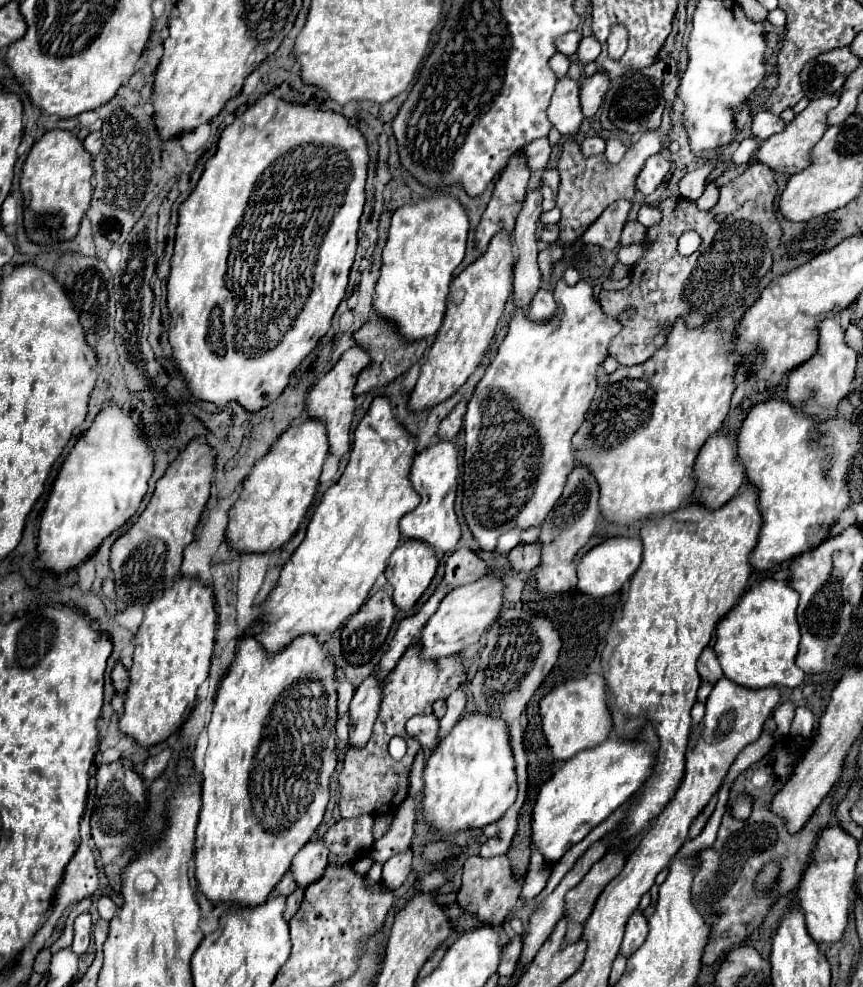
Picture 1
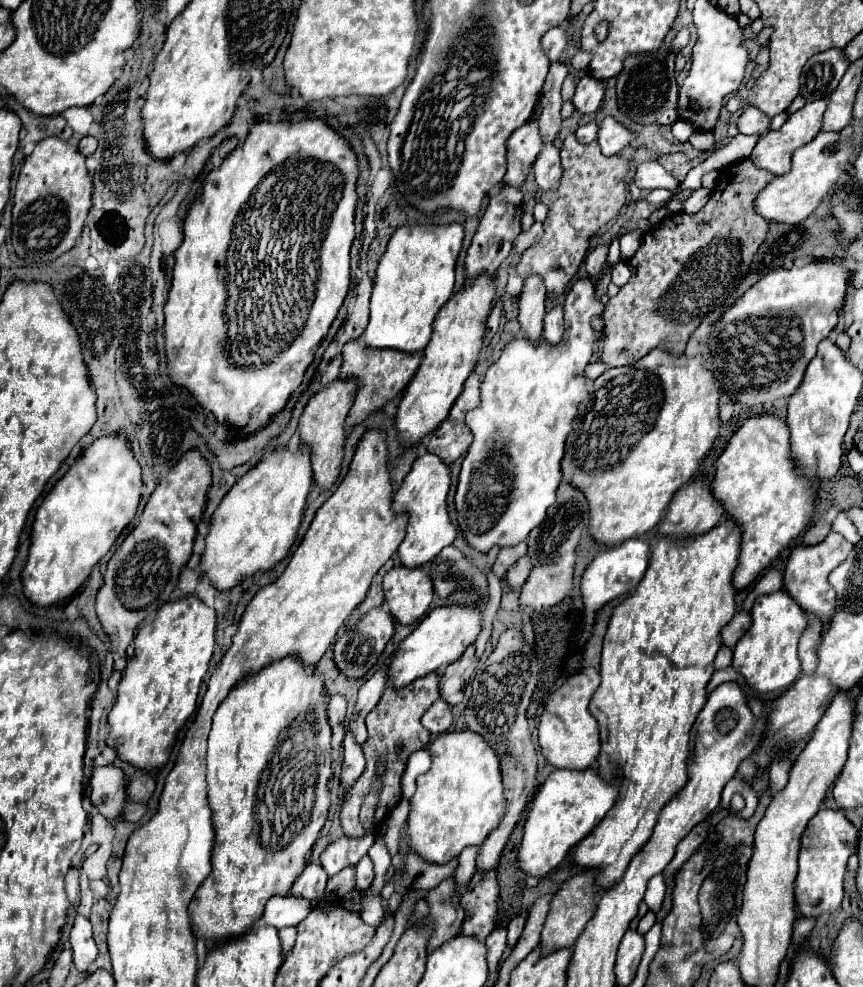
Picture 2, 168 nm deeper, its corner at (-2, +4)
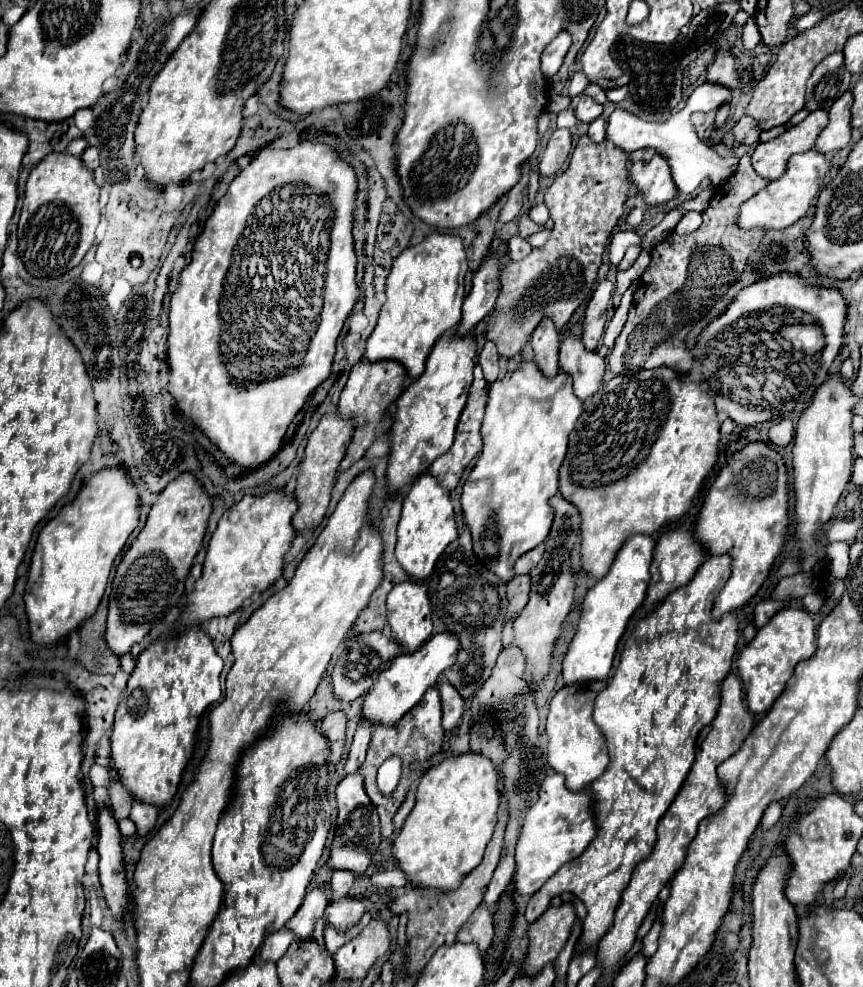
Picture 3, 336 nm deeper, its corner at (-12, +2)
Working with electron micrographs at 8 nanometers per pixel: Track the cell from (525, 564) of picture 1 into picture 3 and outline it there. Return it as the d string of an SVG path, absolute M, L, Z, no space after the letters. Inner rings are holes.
M519 575L515 579L511 579L507 585L507 599L509 599L509 611L511 615L519 615L519 611L527 605L529 599L529 587L531 587L531 579L529 575Z

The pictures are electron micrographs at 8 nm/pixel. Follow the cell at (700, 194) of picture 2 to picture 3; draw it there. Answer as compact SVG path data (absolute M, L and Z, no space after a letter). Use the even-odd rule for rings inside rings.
M691 211L691 213L687 213L687 215L677 223L677 227L673 229L673 233L677 233L677 235L687 235L687 233L699 229L699 225L701 225L701 213Z

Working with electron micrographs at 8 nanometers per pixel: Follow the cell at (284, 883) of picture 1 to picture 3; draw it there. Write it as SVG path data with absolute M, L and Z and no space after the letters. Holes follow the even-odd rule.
M287 929L273 931L263 943L259 959L267 959L267 961L277 963L277 959L281 959L281 955L287 951L287 947L291 945L293 939L295 939L295 935L291 935Z

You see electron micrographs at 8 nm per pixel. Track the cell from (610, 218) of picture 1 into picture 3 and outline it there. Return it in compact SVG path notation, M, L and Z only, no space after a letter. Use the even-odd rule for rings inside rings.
M609 279L597 283L593 299L585 311L583 333L581 333L581 343L583 347L587 347L587 351L595 351L599 347L605 329L605 313L611 301L611 293L613 293L613 283Z

